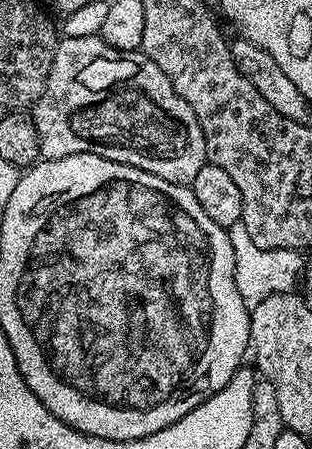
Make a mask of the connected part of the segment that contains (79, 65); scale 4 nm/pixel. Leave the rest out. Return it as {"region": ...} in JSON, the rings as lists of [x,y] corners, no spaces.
{"region":[[[98,35],[63,36],[59,40],[52,59],[52,71],[48,71],[44,91],[32,106],[32,116],[40,139],[40,157],[44,161],[91,153],[143,169],[173,185],[187,187],[193,186],[196,171],[207,164],[200,123],[192,107],[188,107],[183,97],[176,95],[176,87],[172,87],[168,75],[164,75],[164,71],[160,71],[145,53],[120,51],[104,43]]]}

